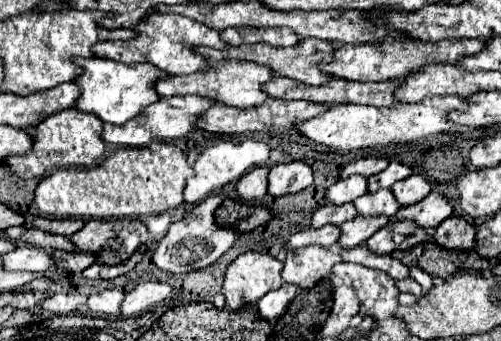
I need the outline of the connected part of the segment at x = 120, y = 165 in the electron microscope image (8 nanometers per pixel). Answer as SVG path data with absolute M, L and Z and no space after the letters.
M170 143L126 147L92 169L58 169L36 187L40 213L54 219L144 219L176 209L184 203L184 181L192 177L186 155Z

